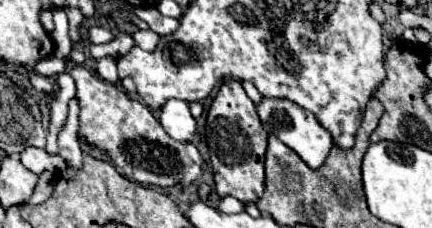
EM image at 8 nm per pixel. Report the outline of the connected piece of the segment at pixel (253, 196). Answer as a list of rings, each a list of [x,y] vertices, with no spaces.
[[[227,81],[219,87],[207,111],[207,145],[219,197],[233,195],[243,203],[257,203],[265,189],[263,159],[267,149],[267,133],[261,127],[255,103],[247,97],[239,81]]]

